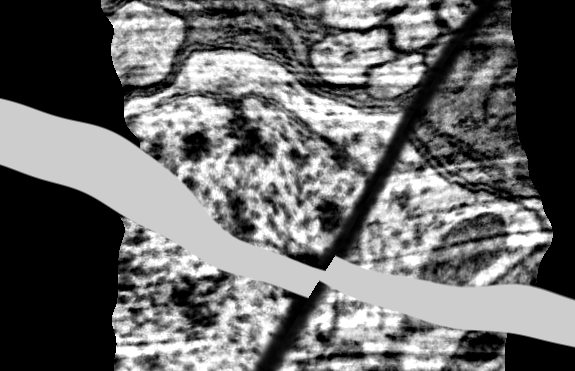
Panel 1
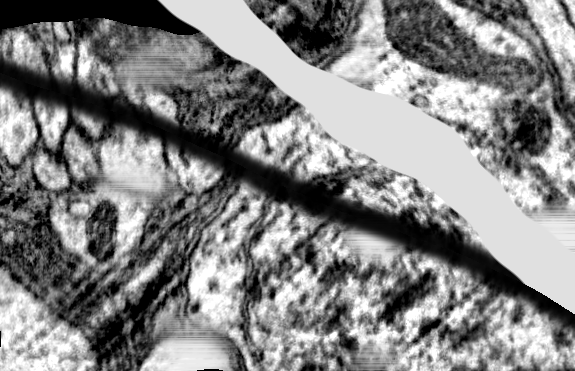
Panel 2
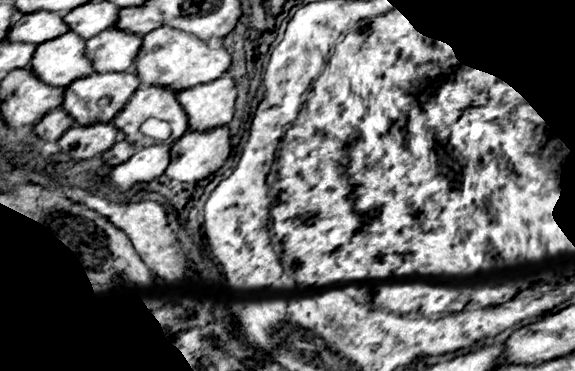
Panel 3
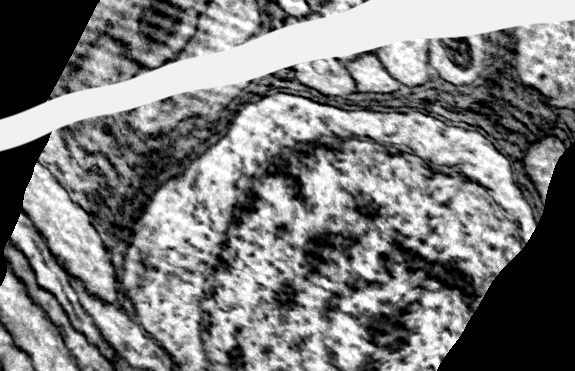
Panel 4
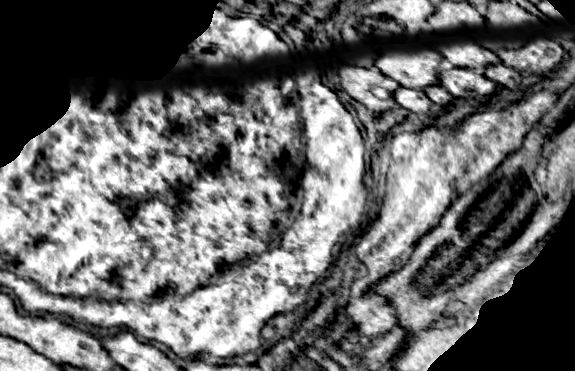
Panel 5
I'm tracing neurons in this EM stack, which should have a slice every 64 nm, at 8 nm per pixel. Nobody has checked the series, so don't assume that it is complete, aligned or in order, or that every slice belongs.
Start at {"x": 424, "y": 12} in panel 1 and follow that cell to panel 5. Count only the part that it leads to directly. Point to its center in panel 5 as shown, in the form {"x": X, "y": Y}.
{"x": 412, "y": 63}

